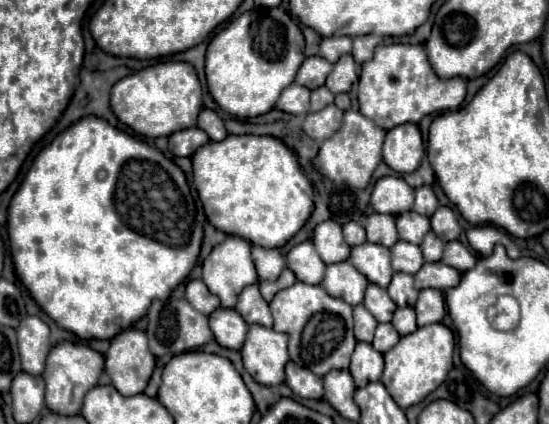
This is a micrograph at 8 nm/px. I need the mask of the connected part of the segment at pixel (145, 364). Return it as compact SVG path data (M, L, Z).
M136 328L120 332L106 352L106 374L124 396L140 394L154 370L154 354L148 350L146 334Z

